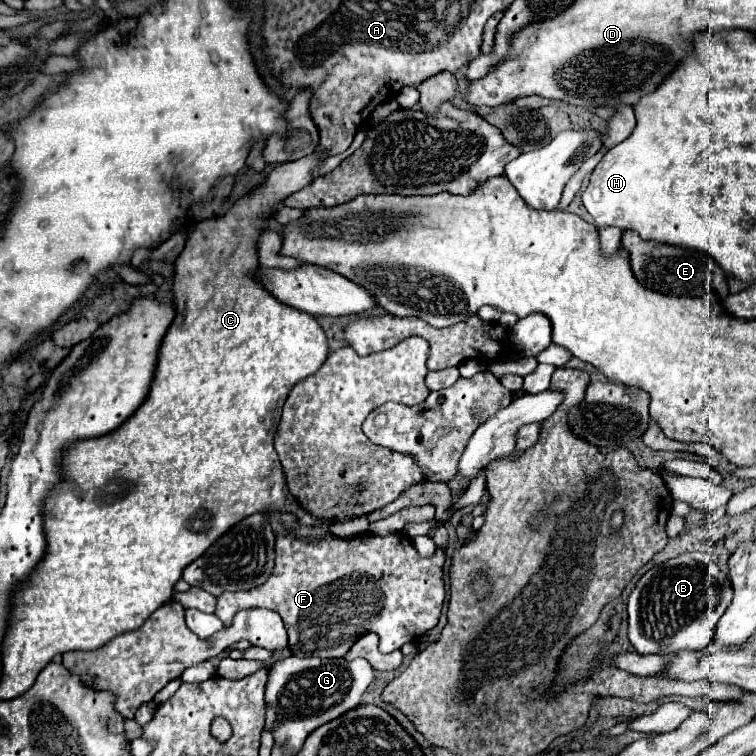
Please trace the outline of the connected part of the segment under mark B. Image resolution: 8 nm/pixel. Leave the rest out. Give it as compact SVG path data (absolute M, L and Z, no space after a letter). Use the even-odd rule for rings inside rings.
M700 552L680 554L664 564L648 570L632 590L628 598L628 638L638 654L678 654L682 650L706 648L714 636L720 616L726 612L732 600L732 586L728 576L716 564L702 564Z

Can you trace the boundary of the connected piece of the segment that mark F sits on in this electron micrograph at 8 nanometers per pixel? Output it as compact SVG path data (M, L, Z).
M292 534L276 538L276 560L270 578L252 590L222 592L216 604L216 616L224 626L232 624L238 610L262 606L278 612L288 630L288 648L294 656L316 656L316 658L342 658L358 638L368 632L380 636L380 652L388 654L400 650L402 644L418 640L426 630L438 624L438 616L444 602L444 580L442 566L446 554L436 550L432 558L420 558L412 540L406 534L360 534L354 538L328 536L320 542L296 538Z

